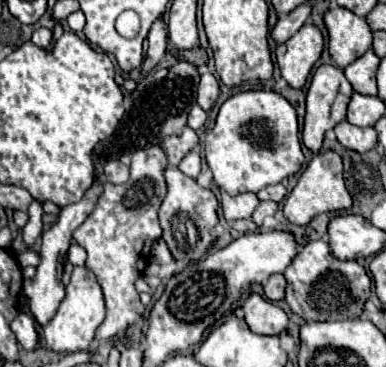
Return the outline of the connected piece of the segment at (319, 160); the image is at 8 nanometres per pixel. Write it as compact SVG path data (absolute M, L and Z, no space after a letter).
M326 150L326 152L318 152L316 156L312 156L308 168L302 172L296 186L292 188L292 192L286 198L284 216L292 224L304 226L314 216L318 216L322 212L346 210L350 206L352 206L352 198L350 198L350 194L348 194L348 190L344 186L344 178L342 178L342 158L334 150Z

